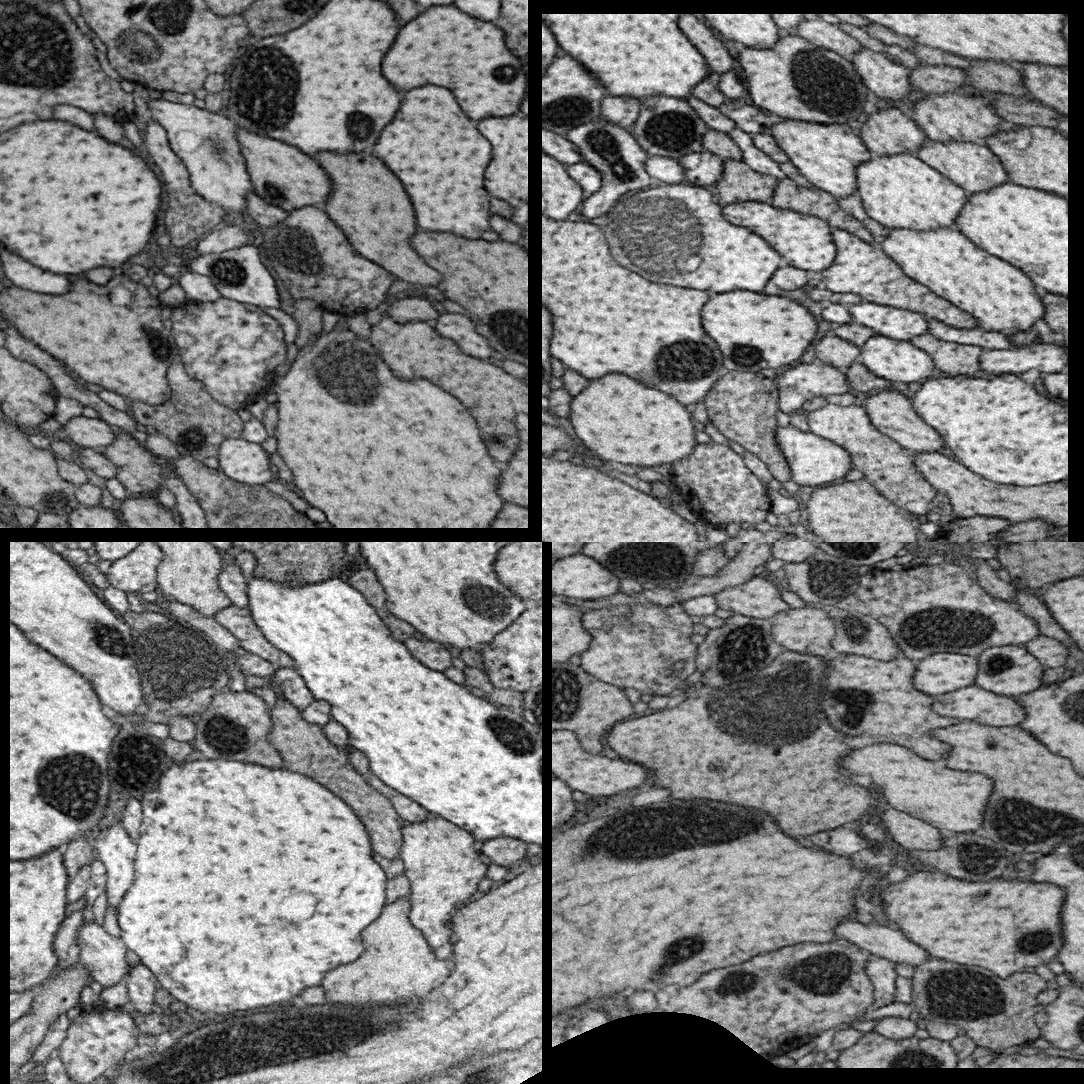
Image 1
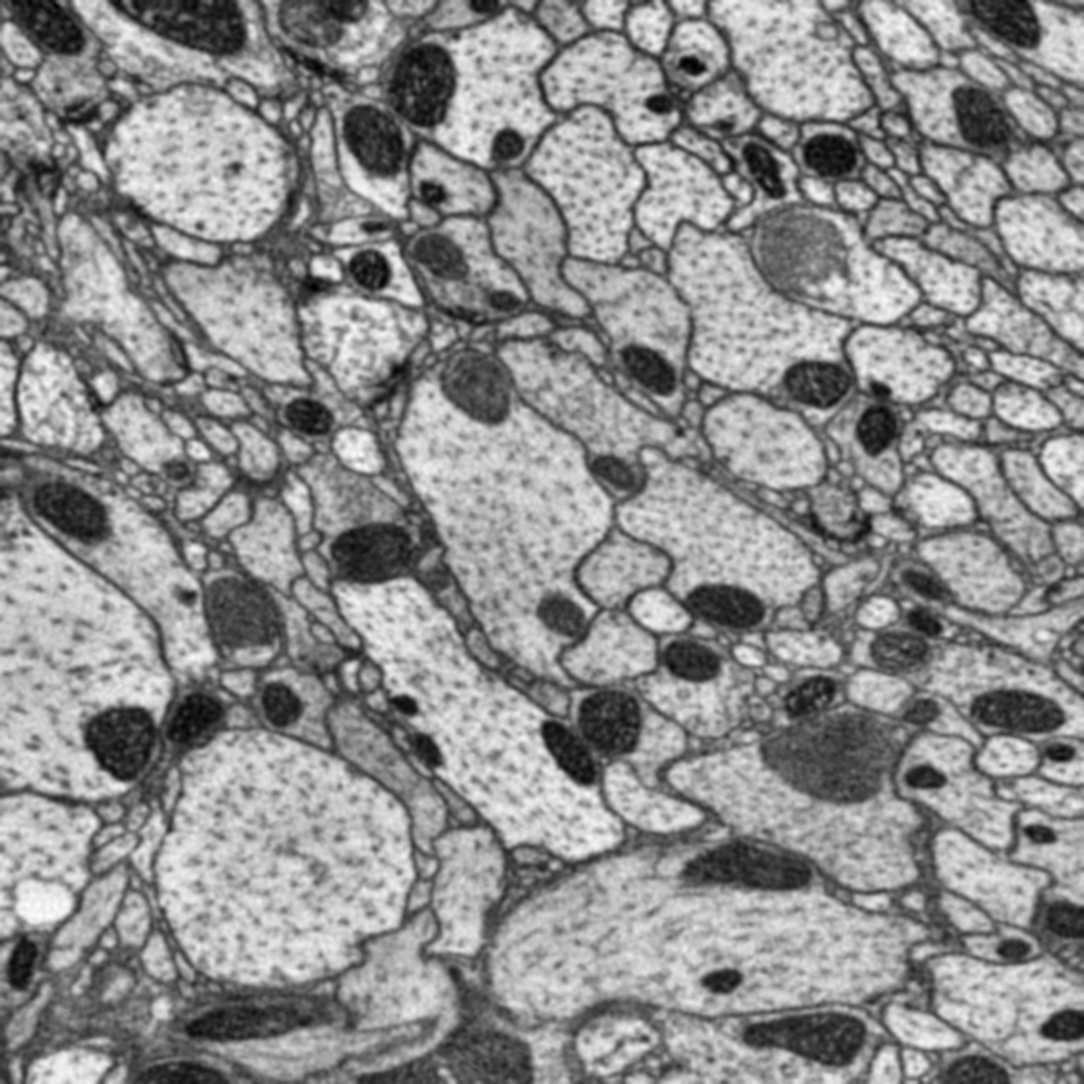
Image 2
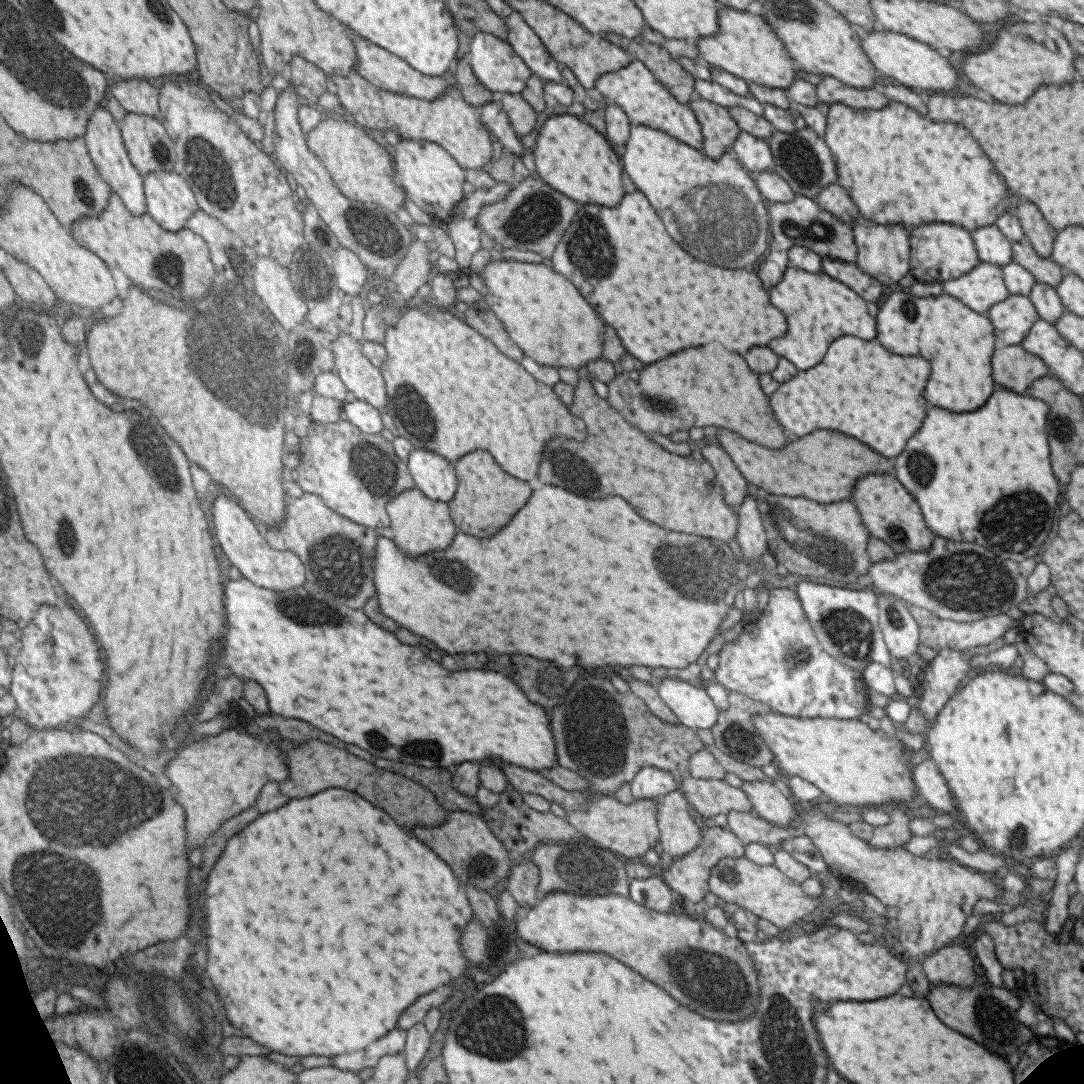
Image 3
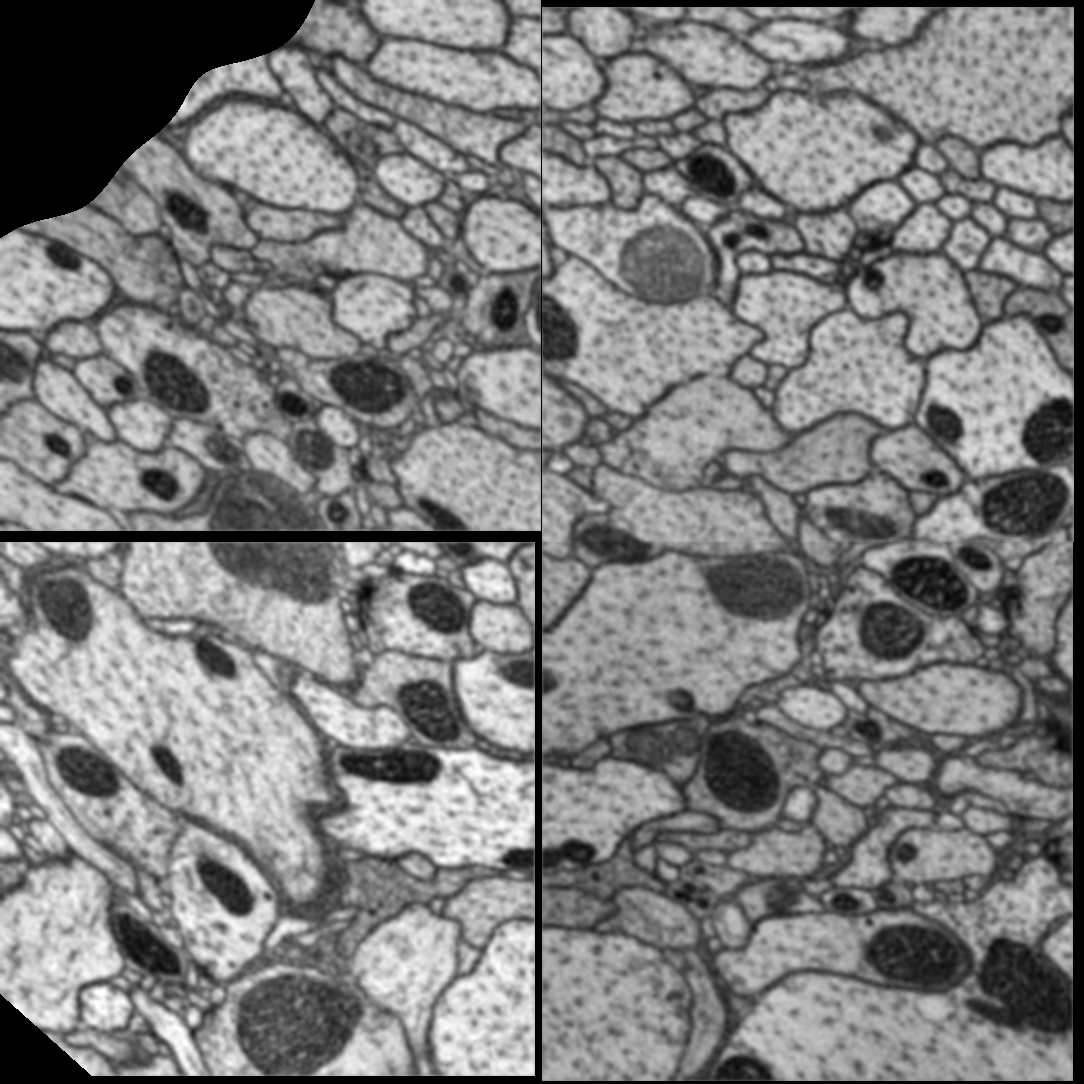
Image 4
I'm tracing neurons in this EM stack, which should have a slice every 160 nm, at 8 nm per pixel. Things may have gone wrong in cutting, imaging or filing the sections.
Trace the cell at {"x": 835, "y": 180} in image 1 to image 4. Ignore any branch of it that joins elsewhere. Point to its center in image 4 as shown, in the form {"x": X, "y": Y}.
{"x": 639, "y": 87}

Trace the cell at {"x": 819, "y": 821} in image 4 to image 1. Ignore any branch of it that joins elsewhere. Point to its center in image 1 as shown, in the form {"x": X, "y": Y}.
{"x": 129, "y": 573}

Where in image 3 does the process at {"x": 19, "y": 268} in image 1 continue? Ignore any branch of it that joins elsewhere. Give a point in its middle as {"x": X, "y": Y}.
{"x": 931, "y": 782}

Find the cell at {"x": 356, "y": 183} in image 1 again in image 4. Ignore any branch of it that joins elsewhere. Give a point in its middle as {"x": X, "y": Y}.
{"x": 834, "y": 451}

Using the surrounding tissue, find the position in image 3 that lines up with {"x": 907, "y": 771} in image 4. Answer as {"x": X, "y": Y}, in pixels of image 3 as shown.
{"x": 750, "y": 799}

